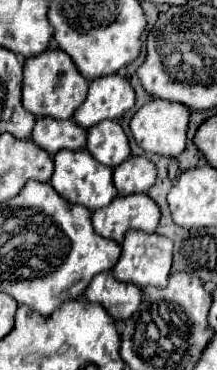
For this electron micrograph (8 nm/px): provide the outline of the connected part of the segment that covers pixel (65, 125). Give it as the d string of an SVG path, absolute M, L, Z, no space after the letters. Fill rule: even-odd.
M41 117L33 127L31 139L37 147L45 149L49 155L55 155L59 149L69 149L69 151L83 149L87 131L73 121Z

